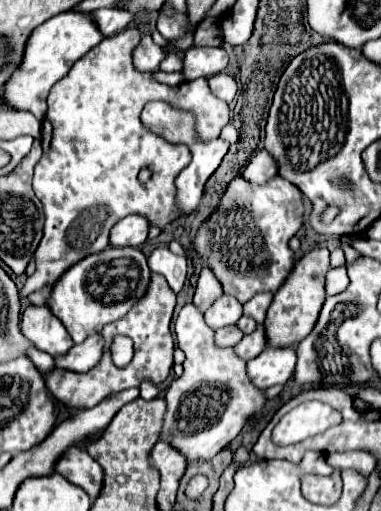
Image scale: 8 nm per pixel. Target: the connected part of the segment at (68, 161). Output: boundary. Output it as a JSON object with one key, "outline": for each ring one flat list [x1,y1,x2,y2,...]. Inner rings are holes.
{"outline":[[127,27,125,31,105,37,99,45,95,45,87,55,83,55,71,71,53,85,49,93,49,121,61,121,61,123,43,123,43,157,39,159,35,167,33,177,33,189,35,195,43,203,45,213,45,233,43,239,35,251,37,271,27,277,23,289,19,291,21,297,27,297,29,293,41,289,45,283,51,283,67,271,67,265,77,263,79,259,99,253,109,245,109,229,123,217,131,213,151,213,151,225,165,227,171,221,175,221,181,213,175,203,177,187,175,179,177,175,189,165,191,151,183,143,169,143,163,137,151,133,145,129,140,121,140,114,149,101,167,101,181,109,193,109,197,115,197,131,203,139,215,139,219,137,221,129,229,123,229,107,219,97,215,97,207,85,207,79,195,79,185,81,179,87,169,87,157,83,151,73,139,73,133,67,131,51,139,43,141,33,137,27],[143,167,153,169,147,183,141,183,137,179,139,171]]}

